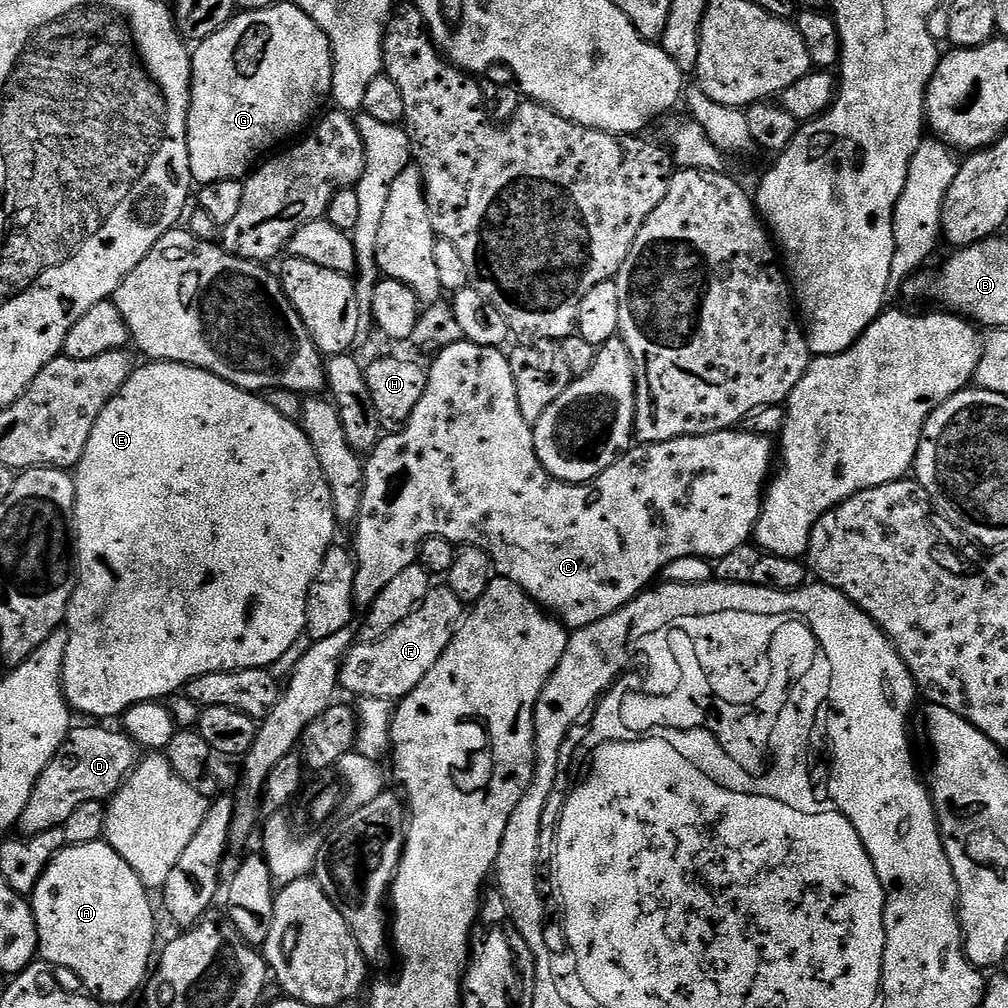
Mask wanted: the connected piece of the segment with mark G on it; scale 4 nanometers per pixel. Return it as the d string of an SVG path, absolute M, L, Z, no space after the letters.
M277 2L266 10L241 11L222 30L199 41L191 57L188 157L193 181L200 186L247 177L265 155L263 152L294 135L315 114L320 99L332 90L332 47L328 36L295 2Z

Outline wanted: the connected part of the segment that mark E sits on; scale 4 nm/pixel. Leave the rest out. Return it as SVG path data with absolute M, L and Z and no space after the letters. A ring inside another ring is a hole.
M148 362L145 368L137 367L132 377L118 390L106 410L98 414L98 422L94 422L94 430L90 430L90 442L86 442L86 450L74 469L76 481L76 522L74 525L74 544L76 547L76 562L78 575L76 589L72 600L68 604L66 627L68 629L68 645L66 646L66 658L64 659L64 697L68 699L68 707L73 713L88 716L84 718L96 718L92 716L116 716L123 717L128 708L135 704L148 701L163 701L165 698L179 693L194 678L202 674L214 674L215 672L233 672L234 670L246 670L247 668L271 669L292 647L296 639L305 635L308 623L306 622L306 602L308 591L318 574L318 566L322 566L322 558L326 550L332 547L337 539L338 525L334 514L334 502L330 498L330 486L322 474L322 466L318 466L318 454L314 454L314 446L306 438L303 427L297 421L282 418L274 406L270 406L263 395L255 392L247 392L222 378L218 378L213 372L207 372L201 368L195 368L189 364L170 364L167 362Z

